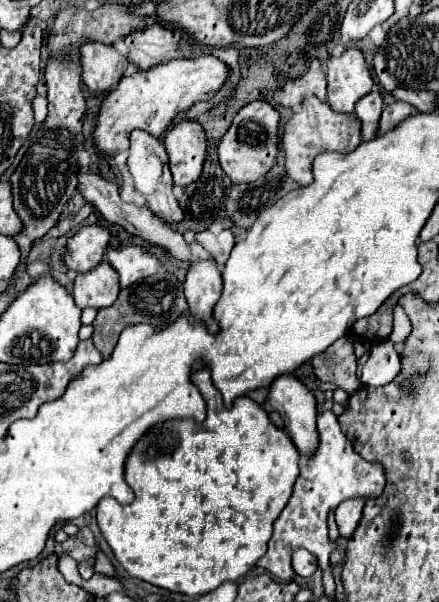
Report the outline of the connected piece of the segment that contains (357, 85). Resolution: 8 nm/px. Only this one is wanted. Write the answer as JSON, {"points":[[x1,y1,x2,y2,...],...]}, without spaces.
{"points":[[346,48,340,56,328,58,328,104,336,112,354,112,356,102,374,86,364,54]]}

